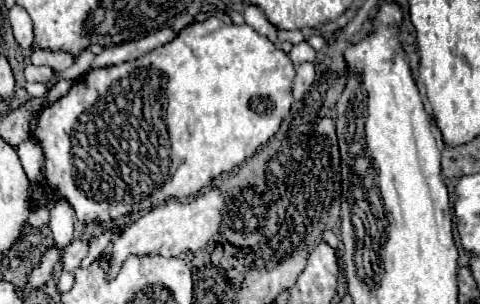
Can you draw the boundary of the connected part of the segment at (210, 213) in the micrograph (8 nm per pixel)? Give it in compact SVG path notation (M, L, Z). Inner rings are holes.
M211 190L207 194L197 196L195 200L189 202L179 202L179 200L167 200L165 204L159 204L157 208L153 208L151 212L143 214L139 220L135 220L129 228L125 228L115 240L113 240L113 248L109 252L109 270L107 270L107 280L113 280L123 262L129 256L165 256L165 258L173 258L173 256L181 256L187 250L195 252L207 246L207 242L217 234L221 220L223 220L223 194L219 190Z

